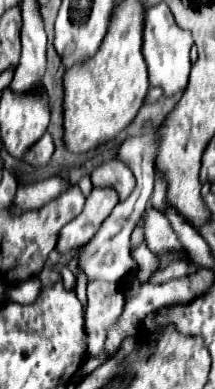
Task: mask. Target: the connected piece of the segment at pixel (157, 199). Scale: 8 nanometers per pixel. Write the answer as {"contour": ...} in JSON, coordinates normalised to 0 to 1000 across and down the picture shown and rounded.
{"contour":[[[730,458],[721,463],[721,488],[712,488],[712,504],[702,504],[702,524],[712,535],[749,540],[767,524],[777,524],[777,509],[767,509],[767,473]]]}

